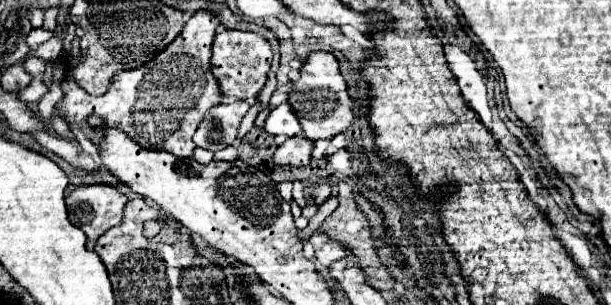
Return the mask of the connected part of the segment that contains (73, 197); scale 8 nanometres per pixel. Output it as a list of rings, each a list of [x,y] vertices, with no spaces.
[[[82,185],[66,197],[68,219],[94,243],[102,233],[120,225],[126,201],[112,185]]]

